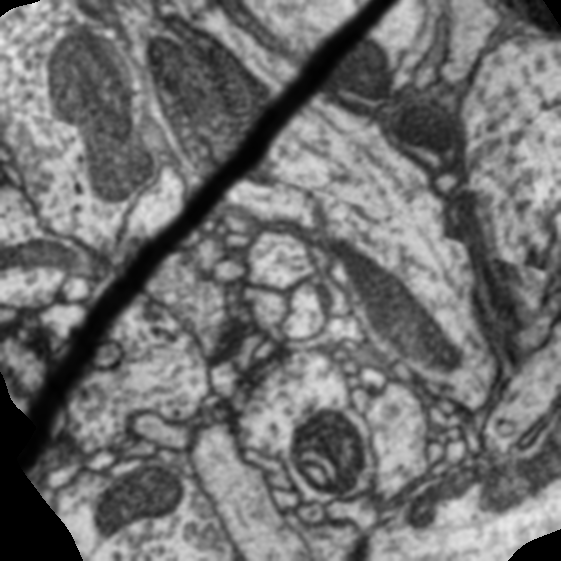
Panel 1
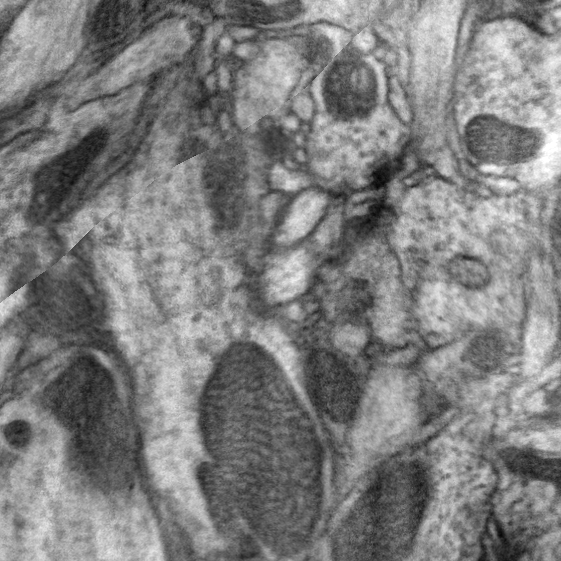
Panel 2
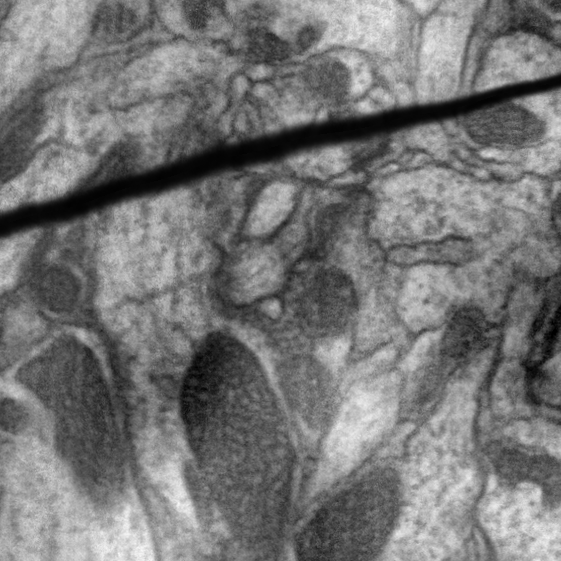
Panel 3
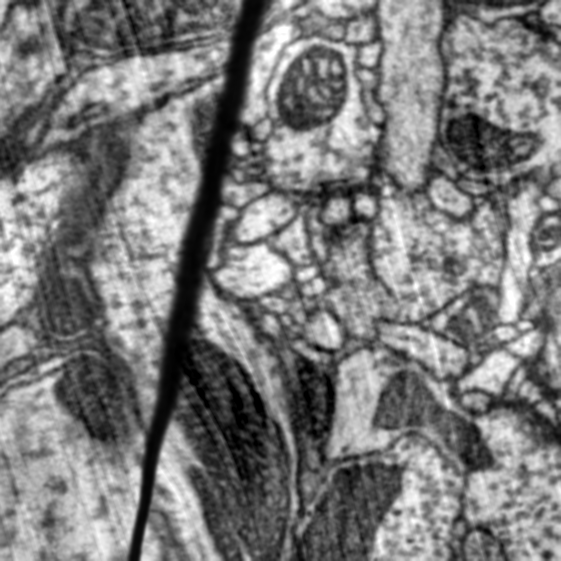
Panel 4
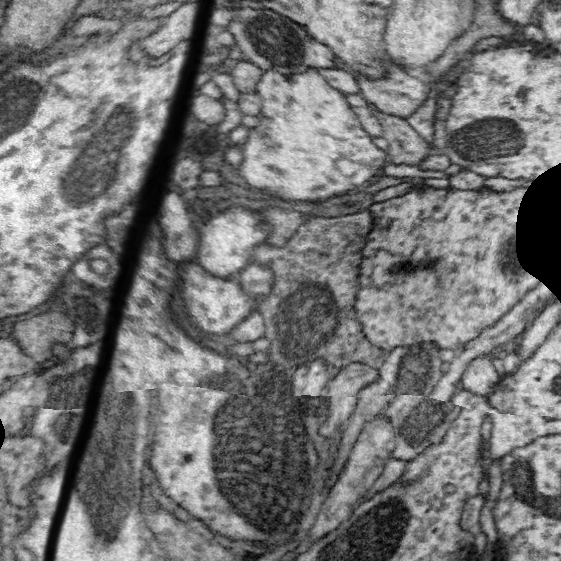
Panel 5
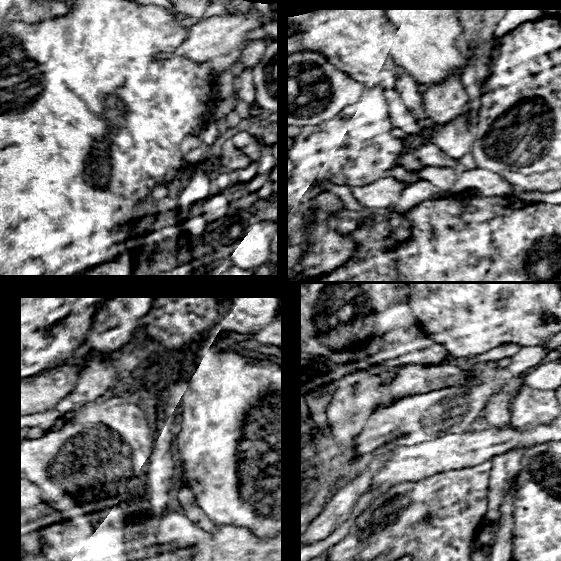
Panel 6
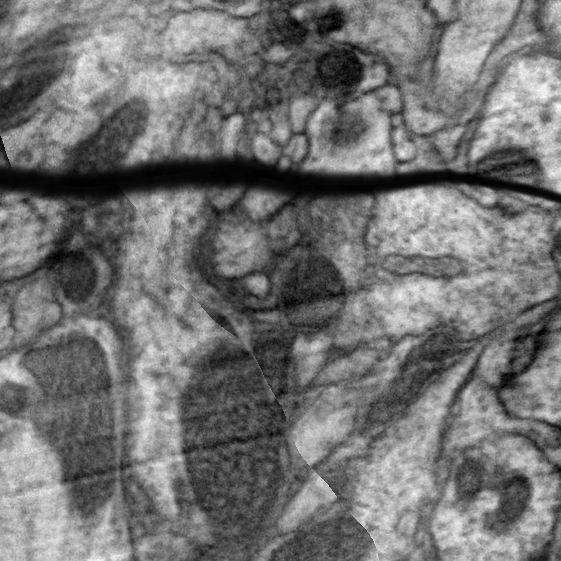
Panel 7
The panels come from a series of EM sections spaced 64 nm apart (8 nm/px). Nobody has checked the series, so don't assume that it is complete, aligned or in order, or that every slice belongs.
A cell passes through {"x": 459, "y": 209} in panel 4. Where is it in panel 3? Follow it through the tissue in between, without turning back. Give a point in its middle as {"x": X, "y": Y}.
{"x": 430, "y": 137}

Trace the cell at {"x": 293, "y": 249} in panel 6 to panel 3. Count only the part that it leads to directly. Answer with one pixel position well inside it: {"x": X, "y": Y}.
{"x": 357, "y": 303}

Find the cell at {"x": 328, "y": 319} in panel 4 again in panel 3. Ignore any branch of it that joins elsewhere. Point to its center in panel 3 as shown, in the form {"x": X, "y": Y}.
{"x": 333, "y": 354}

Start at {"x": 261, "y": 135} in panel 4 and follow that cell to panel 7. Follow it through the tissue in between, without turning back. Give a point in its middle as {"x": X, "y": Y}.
{"x": 297, "y": 149}

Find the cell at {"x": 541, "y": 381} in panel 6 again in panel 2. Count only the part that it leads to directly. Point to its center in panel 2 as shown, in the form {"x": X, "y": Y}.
{"x": 541, "y": 335}

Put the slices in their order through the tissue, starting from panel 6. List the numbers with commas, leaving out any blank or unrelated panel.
6, 5, 7, 3, 2, 1, 4

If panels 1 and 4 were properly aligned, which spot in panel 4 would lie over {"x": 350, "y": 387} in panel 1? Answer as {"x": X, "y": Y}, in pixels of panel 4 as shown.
{"x": 262, "y": 141}

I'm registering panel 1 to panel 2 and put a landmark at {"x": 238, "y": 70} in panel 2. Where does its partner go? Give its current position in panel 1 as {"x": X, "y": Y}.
{"x": 426, "y": 429}

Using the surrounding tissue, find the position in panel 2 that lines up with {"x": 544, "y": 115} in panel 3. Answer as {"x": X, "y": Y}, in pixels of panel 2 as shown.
{"x": 537, "y": 131}

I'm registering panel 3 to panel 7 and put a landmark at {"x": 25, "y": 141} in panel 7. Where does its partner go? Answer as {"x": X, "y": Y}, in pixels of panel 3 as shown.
{"x": 27, "y": 189}

